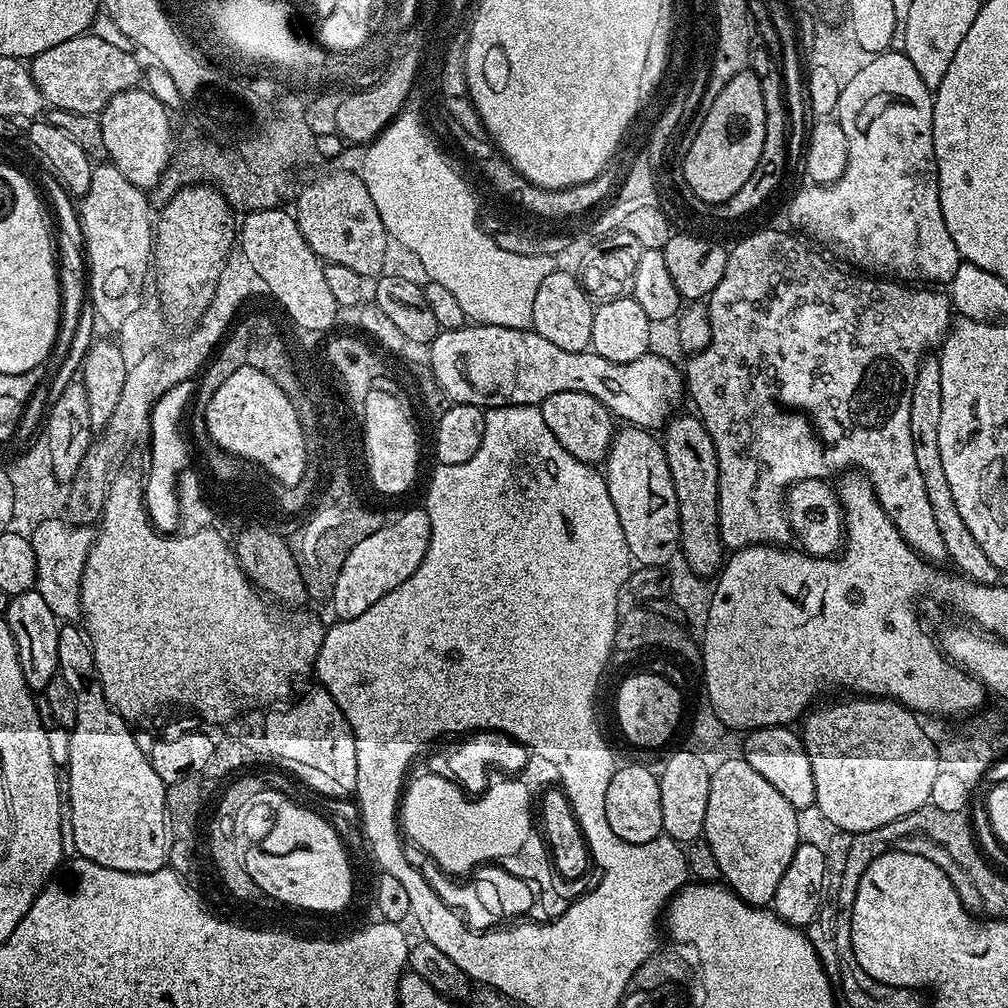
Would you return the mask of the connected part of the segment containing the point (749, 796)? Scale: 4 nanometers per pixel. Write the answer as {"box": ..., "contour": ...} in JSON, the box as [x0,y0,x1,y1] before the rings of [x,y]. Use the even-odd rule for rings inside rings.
{"box":[703,758,800,906],"contour":[[[733,758],[722,762],[722,766],[711,769],[710,802],[706,802],[706,822],[703,839],[714,850],[714,859],[718,862],[718,870],[723,883],[741,900],[753,906],[771,905],[774,890],[778,886],[782,874],[786,874],[786,866],[790,866],[790,858],[794,858],[794,850],[800,845],[798,832],[798,809],[790,806],[754,766],[750,766],[743,758]]]}

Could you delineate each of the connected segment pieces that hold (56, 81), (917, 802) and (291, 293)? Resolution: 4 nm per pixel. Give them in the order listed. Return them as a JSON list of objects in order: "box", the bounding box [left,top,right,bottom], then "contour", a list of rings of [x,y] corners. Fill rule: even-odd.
[{"box":[30,34,141,116],"contour":[[[85,34],[42,50],[42,54],[31,57],[30,69],[38,90],[51,107],[95,116],[114,94],[122,94],[141,83],[140,64],[132,55],[129,50],[118,50],[118,46],[102,42],[102,38]]]},{"box":[802,696,941,834],"contour":[[[875,696],[837,700],[840,700],[837,704],[828,704],[825,708],[813,707],[802,720],[802,739],[810,758],[810,770],[814,770],[818,810],[840,830],[855,834],[886,826],[906,814],[914,814],[914,810],[929,803],[934,778],[938,778],[941,770],[937,741],[932,741],[920,725],[921,717],[897,700]]]},{"box":[242,207,338,333],"contour":[[[283,207],[271,208],[250,212],[243,217],[242,221],[247,225],[244,243],[248,256],[251,256],[252,265],[258,270],[267,291],[272,294],[271,299],[280,306],[285,316],[310,332],[327,333],[336,320],[338,305],[326,283],[324,264],[314,250],[310,250],[306,238],[302,238],[295,215],[284,211]]]}]

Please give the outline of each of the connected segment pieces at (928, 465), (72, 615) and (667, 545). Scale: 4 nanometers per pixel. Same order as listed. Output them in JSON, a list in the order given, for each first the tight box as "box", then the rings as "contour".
[{"box":[910,354,1001,585],"contour":[[[929,354],[920,361],[918,374],[915,375],[914,388],[910,402],[910,434],[913,439],[914,458],[917,459],[918,470],[922,473],[926,494],[929,495],[930,506],[933,507],[934,518],[937,519],[938,530],[941,531],[942,542],[946,545],[948,560],[953,563],[961,575],[982,585],[997,585],[1001,581],[1000,571],[990,562],[974,536],[966,527],[958,506],[955,505],[954,494],[943,471],[942,454],[939,453],[939,419],[942,418],[942,376],[939,357]]]},{"box":[31,518,94,622],"contour":[[[53,518],[40,522],[31,534],[34,562],[36,563],[36,582],[34,591],[42,594],[46,606],[50,606],[57,621],[76,622],[81,619],[80,583],[86,566],[86,558],[94,543],[91,527],[69,522],[67,519]]]},{"box":[602,426,680,568],"contour":[[[624,426],[621,429],[613,435],[608,455],[602,461],[610,502],[618,510],[618,522],[622,522],[622,534],[626,534],[626,546],[633,561],[646,568],[664,568],[680,552],[678,494],[674,494],[674,478],[670,478],[664,445],[647,428]]]}]

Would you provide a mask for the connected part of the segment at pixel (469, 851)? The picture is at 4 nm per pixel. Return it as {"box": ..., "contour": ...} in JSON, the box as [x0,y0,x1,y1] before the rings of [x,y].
{"box":[400,772,534,873],"contour":[[[426,772],[407,783],[401,797],[400,828],[444,871],[471,873],[482,865],[501,861],[520,849],[533,832],[534,796],[520,778],[493,781],[481,795],[472,797],[447,775]]]}

